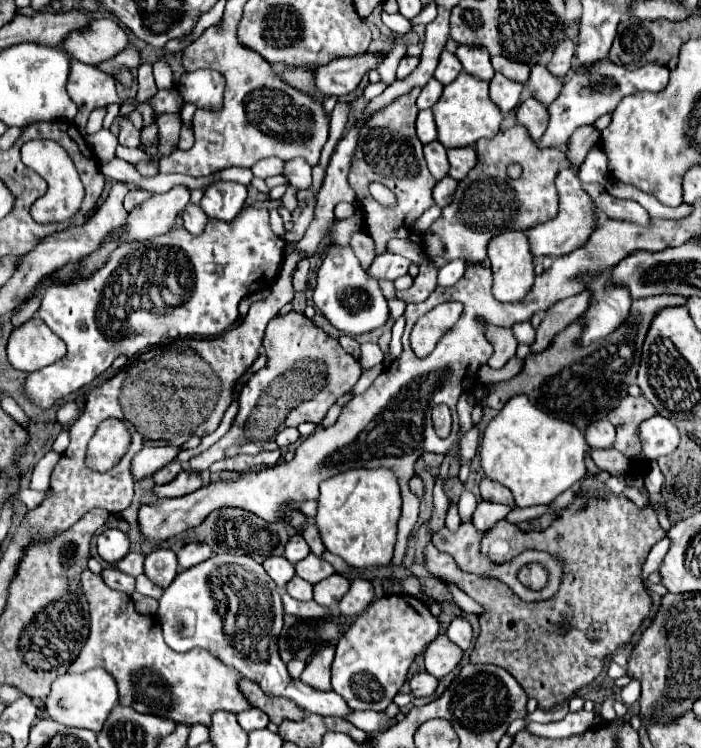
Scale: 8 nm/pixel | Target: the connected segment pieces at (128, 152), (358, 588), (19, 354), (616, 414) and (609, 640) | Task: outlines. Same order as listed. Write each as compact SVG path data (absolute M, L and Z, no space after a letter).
M125 146L117 148L117 158L133 162L133 164L137 164L137 162L149 162L151 160L151 156L147 152L141 152L137 148L125 148Z
M351 580L349 592L339 600L339 612L343 616L359 616L373 602L373 584L369 580Z
M35 314L23 326L13 328L7 342L7 356L13 368L35 372L59 358L63 358L67 346L65 342L49 330L49 326Z
M625 396L621 400L621 404L607 416L611 420L611 424L617 428L617 440L615 440L613 448L617 448L625 456L629 456L635 466L647 464L647 458L643 456L641 444L637 438L637 428L645 418L651 418L655 412L657 410L651 406L651 402L647 398Z
M587 472L581 480L581 490L575 494L575 500L567 508L557 512L557 518L551 522L547 530L517 532L519 538L505 538L505 520L499 520L493 528L485 532L481 540L481 554L495 564L511 562L511 558L519 556L525 550L541 550L559 558L563 566L563 584L559 586L557 594L547 600L523 602L507 584L499 582L497 578L467 574L465 570L459 570L459 566L455 566L455 560L449 554L439 552L433 544L425 546L425 560L429 572L441 578L443 582L457 584L467 596L471 596L477 604L485 608L485 612L479 614L481 634L471 652L471 662L489 662L509 670L509 674L523 686L527 698L535 698L537 708L541 710L551 710L567 702L567 698L571 698L577 690L591 684L601 674L607 654L613 654L631 642L633 634L639 630L639 626L649 616L653 606L653 600L643 578L643 564L653 544L665 538L667 532L659 526L657 514L651 506L639 508L627 496L613 494L605 484L607 478L607 472Z

